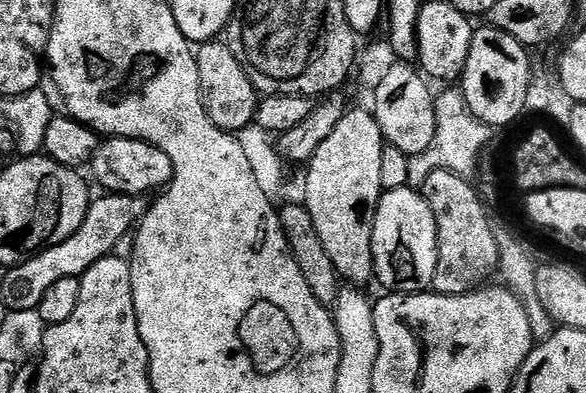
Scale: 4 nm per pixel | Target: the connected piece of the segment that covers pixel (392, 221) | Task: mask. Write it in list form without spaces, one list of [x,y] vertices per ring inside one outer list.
[[[411,187],[390,189],[380,195],[374,215],[375,280],[393,293],[423,293],[431,290],[434,271],[438,267],[438,231],[434,211],[426,203],[423,192]]]

